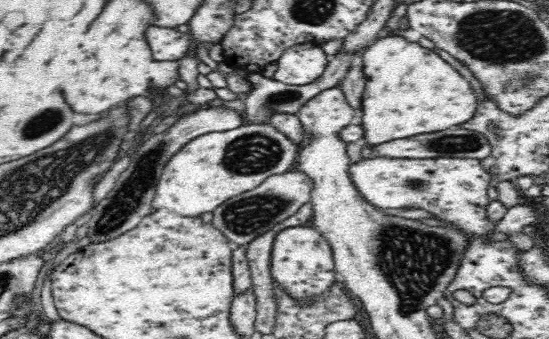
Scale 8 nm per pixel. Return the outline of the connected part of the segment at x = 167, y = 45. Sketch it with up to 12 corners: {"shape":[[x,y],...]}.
{"shape":[[149,27],[155,60],[176,62],[188,55],[190,34]]}

